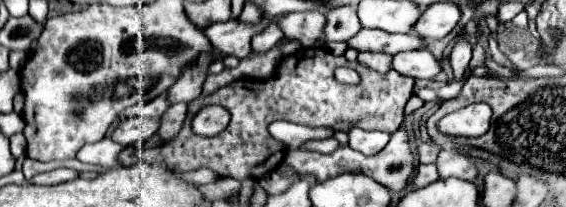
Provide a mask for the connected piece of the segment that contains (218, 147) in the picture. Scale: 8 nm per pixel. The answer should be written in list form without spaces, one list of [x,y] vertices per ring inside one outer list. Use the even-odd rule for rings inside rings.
[[[301,47],[295,55],[283,57],[275,69],[275,77],[267,81],[249,81],[239,79],[233,81],[213,95],[200,95],[199,99],[191,101],[189,113],[183,129],[175,139],[159,147],[157,159],[161,163],[181,167],[185,171],[209,167],[221,177],[233,179],[259,179],[277,169],[277,165],[285,157],[285,145],[275,141],[267,125],[275,119],[291,121],[297,125],[309,127],[333,127],[335,131],[349,131],[351,127],[361,127],[365,131],[385,131],[393,133],[403,123],[403,107],[413,95],[413,77],[401,75],[395,69],[387,73],[377,73],[371,67],[361,65],[359,61],[347,61],[345,57],[335,57],[325,47]],[[337,67],[351,67],[359,71],[359,85],[339,83],[335,79]],[[209,103],[219,103],[227,107],[231,113],[231,121],[225,131],[215,137],[199,137],[191,129],[191,119]]]

